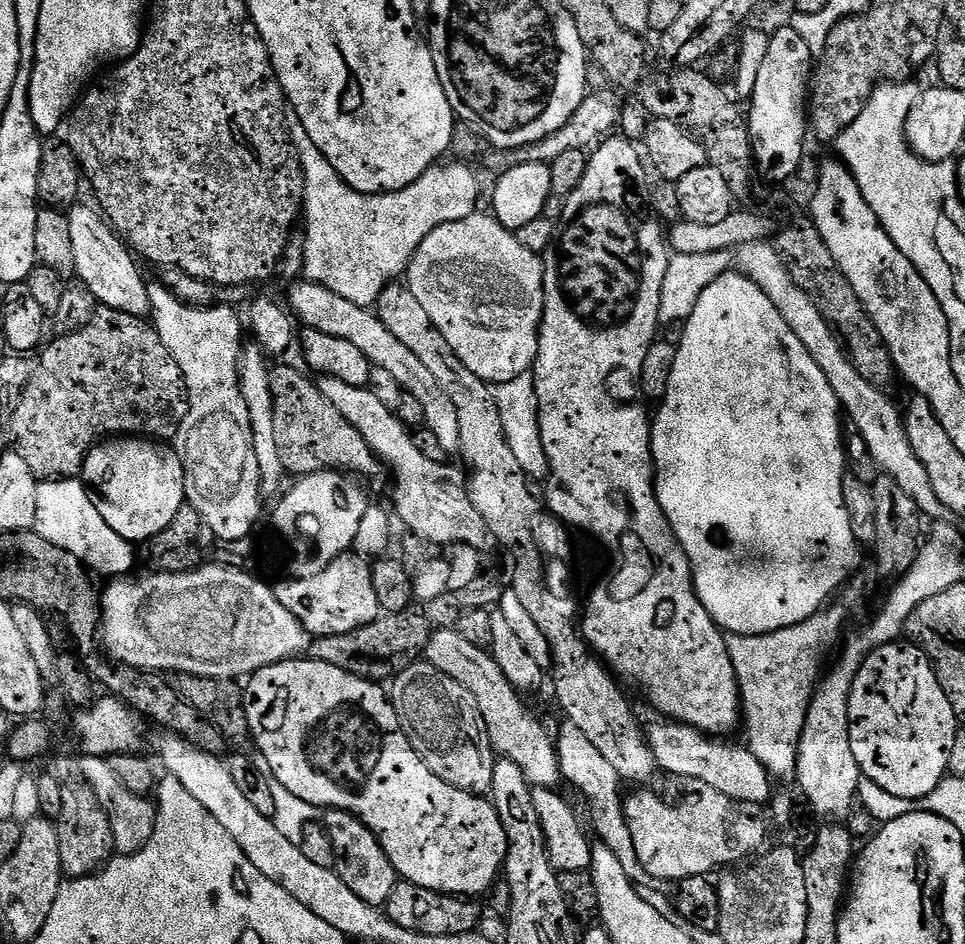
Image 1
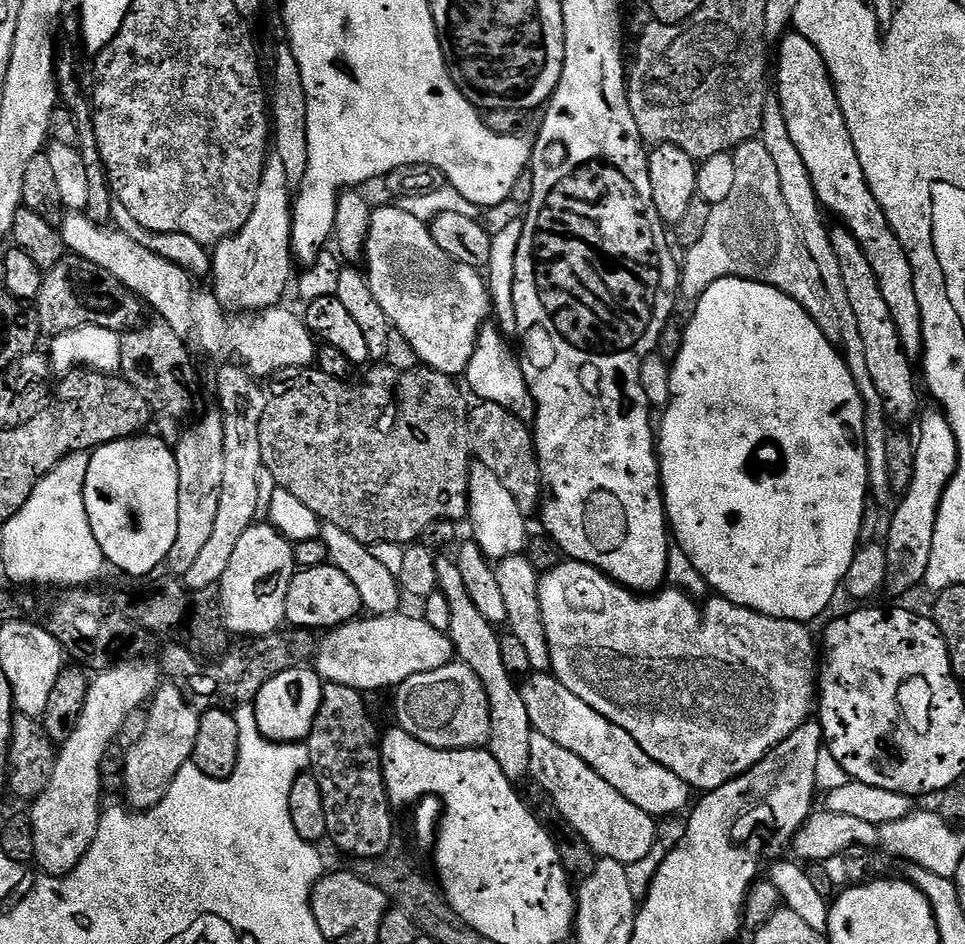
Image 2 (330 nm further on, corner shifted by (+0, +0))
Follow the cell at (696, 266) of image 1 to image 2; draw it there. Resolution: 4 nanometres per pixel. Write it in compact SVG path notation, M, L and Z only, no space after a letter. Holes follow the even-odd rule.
M758 138L742 142L731 155L734 158L734 187L723 202L712 205L710 223L702 233L702 239L683 253L679 295L683 299L685 296L689 302L695 302L702 294L706 294L706 290L710 290L710 286L714 286L714 282L726 278L774 286L774 290L782 290L782 294L794 298L794 302L798 302L798 306L802 306L802 310L806 310L806 314L818 322L818 330L822 330L828 340L839 341L838 314L834 311L830 294L826 290L826 282L822 282L822 274L818 274L818 265L814 263L814 258L810 258L810 253L802 243L802 234L798 234L798 226L786 207L774 157L766 151L766 146Z

